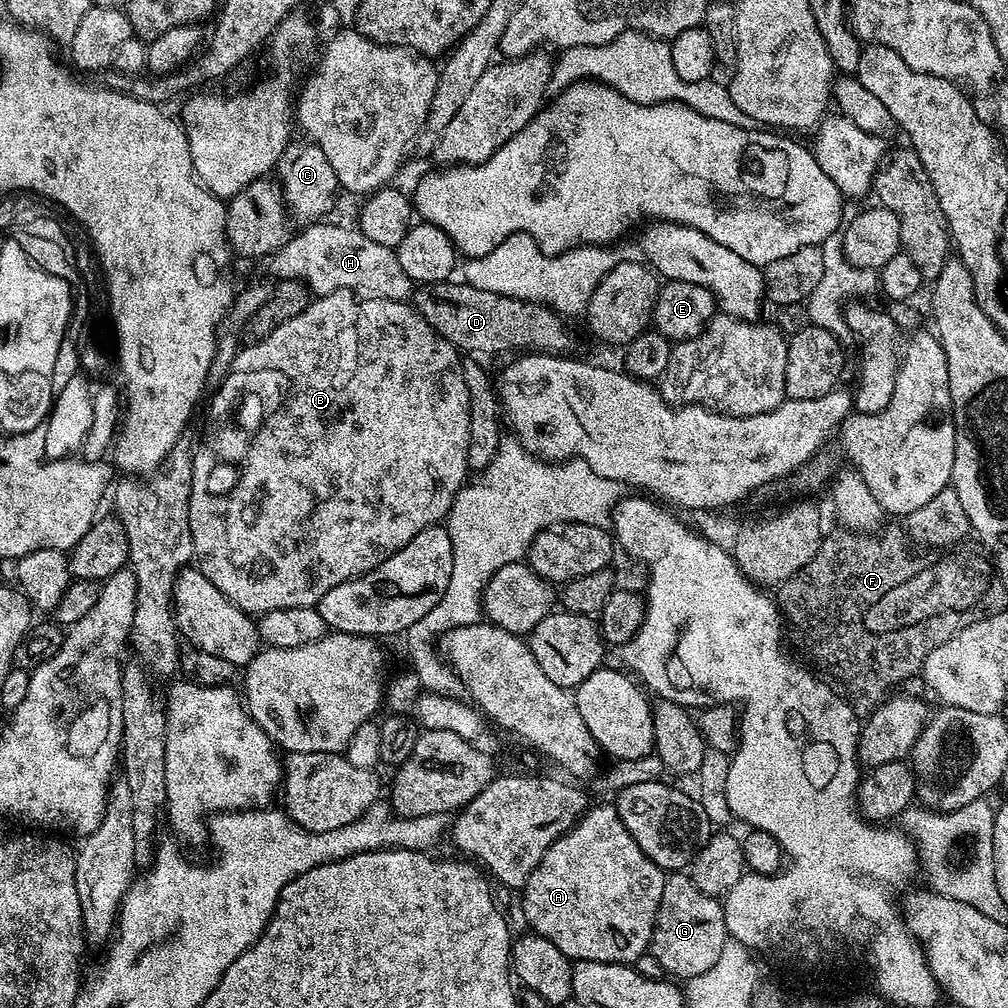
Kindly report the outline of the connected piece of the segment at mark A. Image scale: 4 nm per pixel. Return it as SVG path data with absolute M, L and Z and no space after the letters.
M611 803L600 804L597 808L592 806L585 811L584 815L577 820L576 825L566 835L558 837L549 846L546 854L542 854L540 865L524 881L524 887L522 889L522 895L524 895L524 916L528 919L529 926L532 927L529 929L535 935L554 942L554 946L558 946L558 950L562 950L562 954L566 954L568 959L573 962L577 960L589 960L590 962L610 962L611 964L631 965L640 955L649 951L654 922L658 914L658 906L662 902L662 886L664 885L665 875L665 869L658 867L650 858L646 858L646 854L642 854L638 842L634 842L630 830L626 830L626 826L618 818L615 807Z

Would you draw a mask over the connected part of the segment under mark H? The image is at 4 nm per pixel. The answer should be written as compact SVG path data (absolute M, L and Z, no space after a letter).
M317 222L299 229L300 233L293 235L273 252L270 257L272 272L277 281L301 280L309 293L316 296L325 296L334 290L346 290L356 293L361 298L378 298L379 300L407 301L414 291L414 281L402 270L402 266L396 257L395 248L378 246L378 242L370 242L366 234L360 232L359 227L343 228L340 224L328 224L329 222Z

